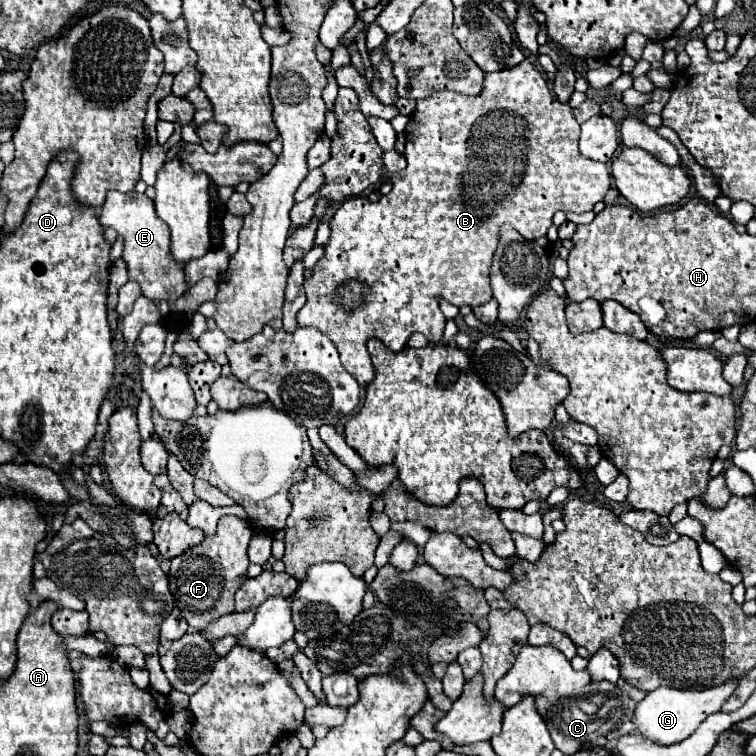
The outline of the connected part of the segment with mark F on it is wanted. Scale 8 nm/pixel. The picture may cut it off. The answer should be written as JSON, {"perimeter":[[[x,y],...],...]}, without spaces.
{"perimeter":[[[231,515],[221,517],[215,535],[205,537],[199,545],[195,545],[195,549],[187,549],[187,553],[181,553],[181,557],[171,559],[169,587],[175,605],[183,611],[183,617],[187,617],[191,629],[201,631],[213,619],[225,613],[233,613],[233,595],[247,577],[247,545],[251,537],[253,531],[247,521]]]}

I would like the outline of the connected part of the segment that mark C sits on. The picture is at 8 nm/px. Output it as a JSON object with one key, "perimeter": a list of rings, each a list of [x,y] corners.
{"perimeter":[[[525,645],[515,661],[515,665],[511,667],[511,671],[507,671],[495,687],[495,699],[499,703],[503,703],[505,707],[513,707],[515,703],[519,703],[525,695],[533,695],[535,703],[537,703],[537,711],[541,713],[541,717],[545,719],[549,733],[553,737],[555,747],[563,753],[563,755],[573,755],[581,749],[595,749],[595,747],[603,747],[609,741],[619,739],[621,735],[627,735],[635,729],[633,725],[633,711],[635,711],[635,701],[631,701],[617,685],[613,683],[591,683],[589,673],[587,671],[573,671],[571,663],[565,659],[563,653],[559,653],[553,647],[531,647]]]}

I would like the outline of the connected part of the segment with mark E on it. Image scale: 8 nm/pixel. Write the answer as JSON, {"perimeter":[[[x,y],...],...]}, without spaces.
{"perimeter":[[[109,191],[99,213],[99,223],[103,229],[115,229],[123,239],[123,261],[127,263],[129,279],[141,285],[141,291],[147,299],[175,301],[185,293],[185,265],[173,259],[169,227],[159,221],[153,201],[145,193]]]}

